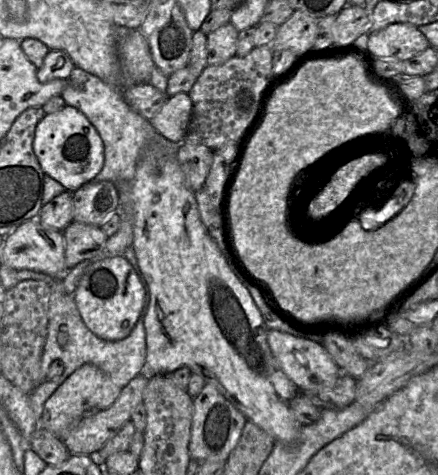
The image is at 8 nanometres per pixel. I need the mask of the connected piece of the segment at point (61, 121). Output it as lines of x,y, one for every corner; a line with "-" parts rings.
65,105
56,113
46,114
38,123
35,129
33,151
43,172
70,192
76,191
93,180
104,165
104,145
98,132
82,112
69,105

